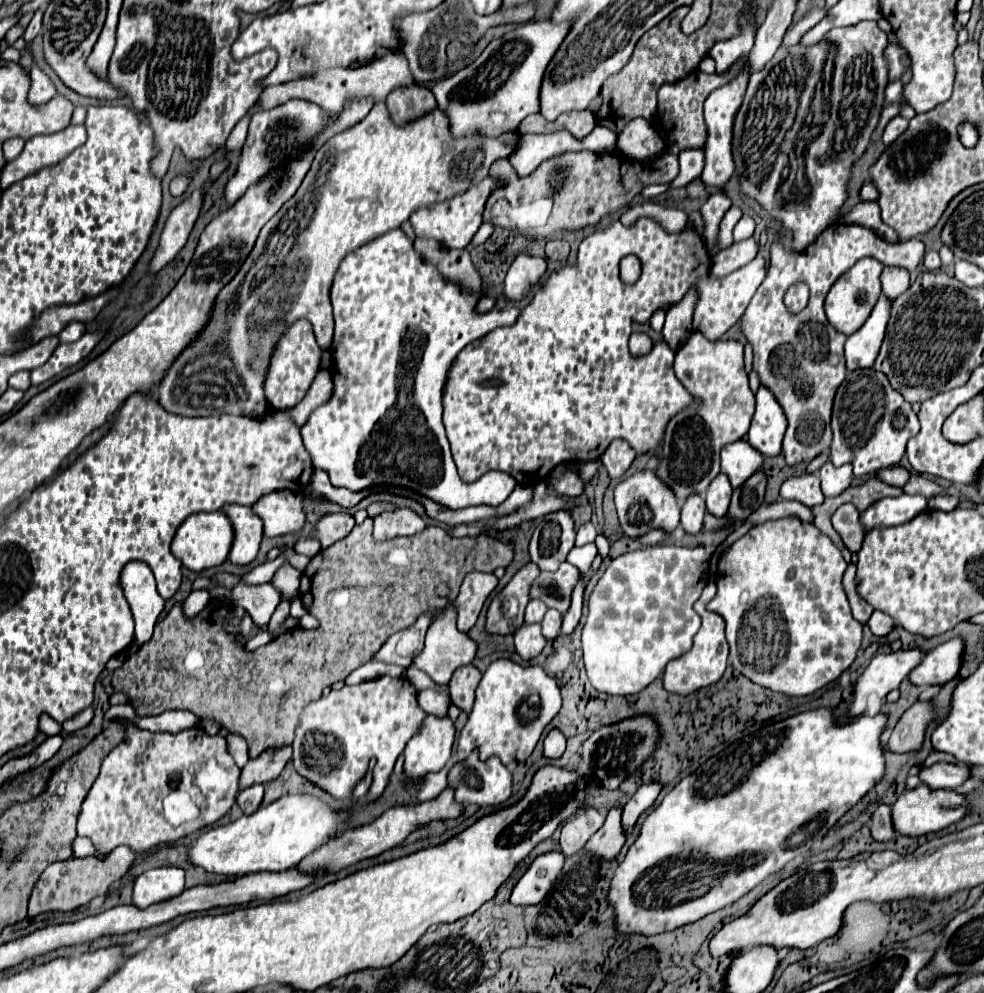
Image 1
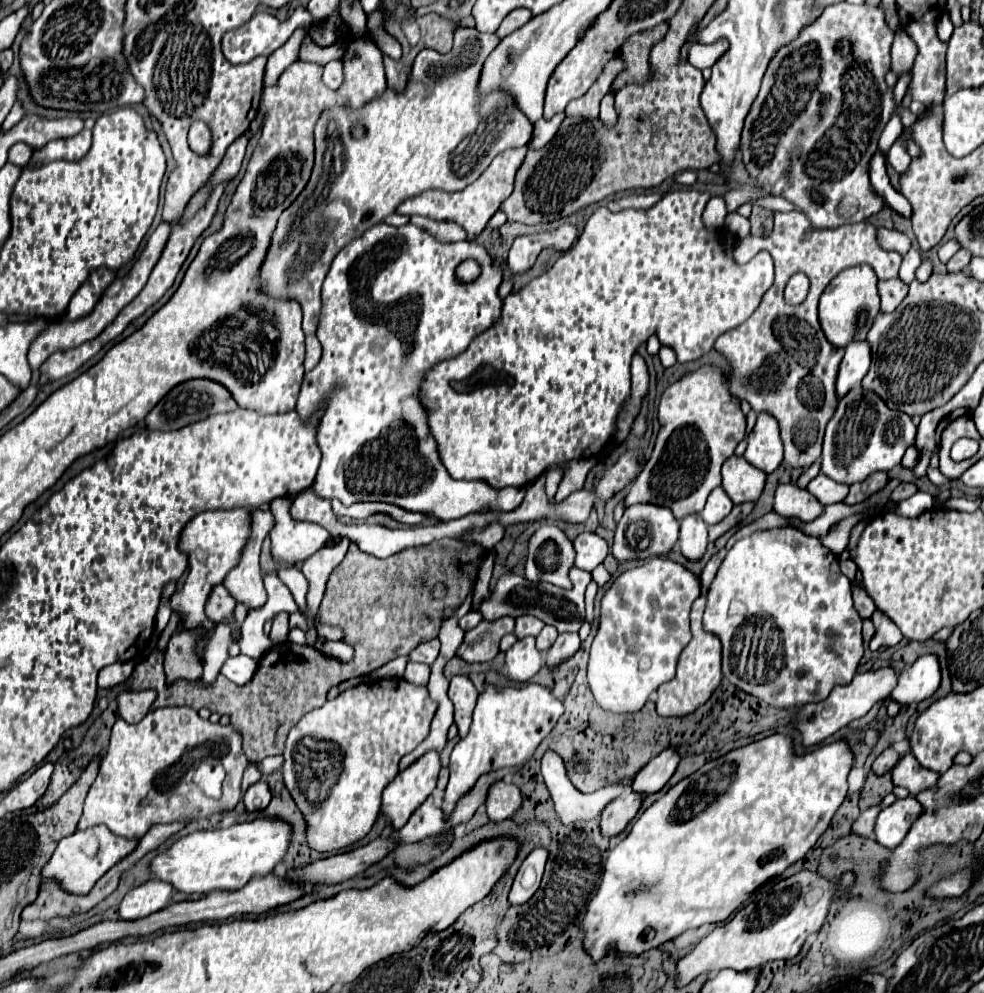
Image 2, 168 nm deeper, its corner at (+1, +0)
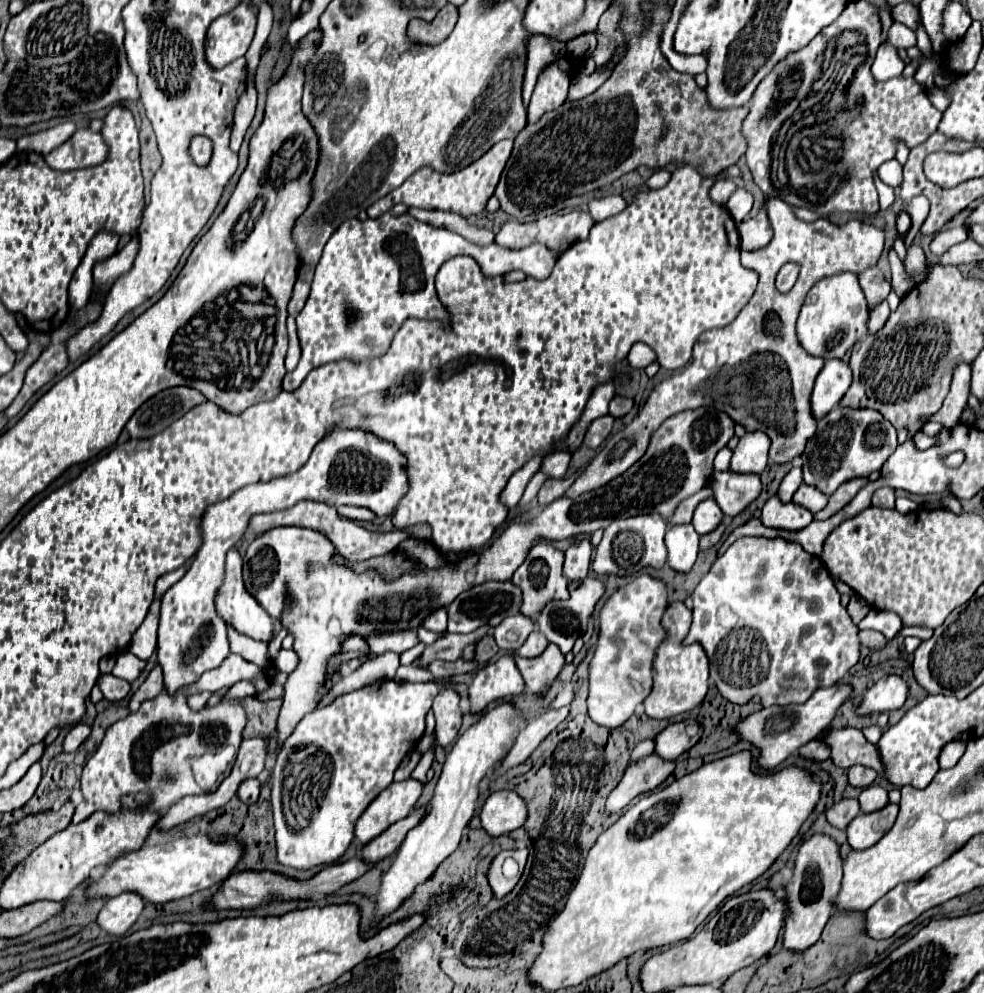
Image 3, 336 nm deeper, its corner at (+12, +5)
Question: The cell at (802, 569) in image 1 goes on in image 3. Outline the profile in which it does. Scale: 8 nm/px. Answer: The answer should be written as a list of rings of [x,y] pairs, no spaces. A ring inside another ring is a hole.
[[[742,537],[712,565],[692,593],[694,621],[684,645],[698,643],[710,659],[710,677],[724,699],[744,705],[758,697],[762,707],[804,703],[818,687],[832,687],[860,659],[858,627],[840,605],[832,577],[818,557],[784,539]]]

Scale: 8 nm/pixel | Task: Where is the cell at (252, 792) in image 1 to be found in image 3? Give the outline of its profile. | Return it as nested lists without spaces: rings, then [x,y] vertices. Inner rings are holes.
[[[248,779],[248,781],[244,781],[244,783],[240,785],[240,789],[238,789],[238,797],[240,797],[244,803],[248,803],[248,805],[252,805],[252,803],[258,801],[258,793],[260,793],[260,783],[258,783],[258,779]]]

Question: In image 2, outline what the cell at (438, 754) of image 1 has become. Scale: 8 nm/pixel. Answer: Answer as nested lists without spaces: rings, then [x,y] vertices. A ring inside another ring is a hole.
[[[437,750],[425,752],[409,768],[399,772],[395,780],[383,790],[381,812],[391,820],[395,828],[413,814],[413,810],[435,790],[437,774],[441,770],[441,758]]]

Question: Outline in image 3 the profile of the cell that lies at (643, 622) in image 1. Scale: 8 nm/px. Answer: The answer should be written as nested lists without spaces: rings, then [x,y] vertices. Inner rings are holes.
[[[640,573],[630,585],[618,589],[600,613],[600,639],[596,653],[590,661],[590,695],[588,695],[588,715],[596,725],[616,729],[624,725],[636,711],[636,707],[648,697],[652,689],[652,659],[660,641],[666,637],[660,619],[666,611],[666,585]]]

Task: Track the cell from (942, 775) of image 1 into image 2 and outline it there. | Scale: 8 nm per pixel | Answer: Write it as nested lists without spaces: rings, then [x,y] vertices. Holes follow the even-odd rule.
[[[905,754],[895,764],[891,774],[893,774],[893,784],[907,788],[909,794],[913,794],[913,796],[935,786],[935,782],[939,782],[939,778],[941,778],[941,774],[935,774],[933,770],[919,766],[919,762],[915,762],[913,754]]]

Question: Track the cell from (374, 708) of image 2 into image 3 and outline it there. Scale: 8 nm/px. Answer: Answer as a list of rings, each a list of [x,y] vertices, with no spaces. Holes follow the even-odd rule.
[[[380,681],[380,683],[372,683],[366,685],[358,691],[346,693],[342,697],[338,697],[332,705],[328,707],[320,707],[312,713],[308,713],[296,727],[296,731],[286,739],[286,743],[282,745],[280,753],[276,755],[276,765],[272,771],[272,809],[274,809],[274,829],[276,829],[276,859],[278,863],[298,869],[298,871],[308,871],[312,867],[324,865],[324,863],[334,863],[338,861],[346,849],[350,847],[352,839],[354,839],[354,823],[358,821],[358,817],[364,813],[364,809],[370,805],[372,799],[376,799],[380,795],[380,791],[384,787],[388,787],[392,783],[392,775],[398,769],[398,765],[402,763],[402,759],[416,747],[416,743],[420,741],[422,733],[424,733],[424,717],[432,707],[432,699],[434,695],[440,693],[440,687],[436,683],[396,683],[396,681]]]

